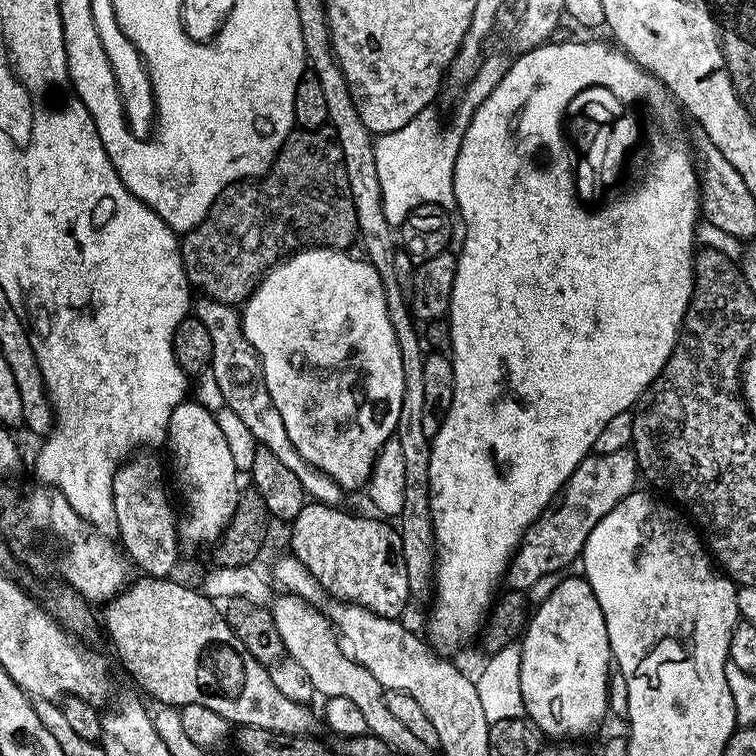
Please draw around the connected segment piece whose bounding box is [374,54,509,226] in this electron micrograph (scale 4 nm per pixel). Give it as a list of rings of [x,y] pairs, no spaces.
[[[485,55],[480,72],[463,89],[464,97],[456,108],[452,128],[443,128],[435,111],[420,112],[402,130],[385,132],[375,137],[374,162],[378,170],[378,182],[382,186],[382,206],[392,226],[403,225],[404,221],[423,204],[435,204],[441,210],[456,208],[454,198],[454,166],[458,158],[464,131],[472,121],[472,115],[482,106],[486,98],[502,82],[508,71],[509,61],[500,56]]]

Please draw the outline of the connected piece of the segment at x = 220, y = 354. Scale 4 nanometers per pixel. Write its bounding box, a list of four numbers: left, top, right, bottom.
[194,298,346,506]

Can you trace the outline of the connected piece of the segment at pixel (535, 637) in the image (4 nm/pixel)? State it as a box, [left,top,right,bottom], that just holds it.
[519,575,613,738]

